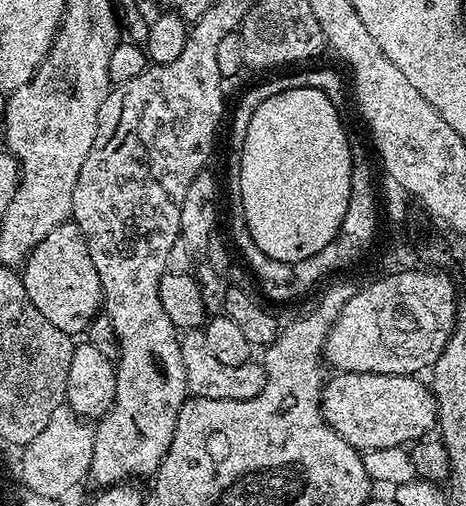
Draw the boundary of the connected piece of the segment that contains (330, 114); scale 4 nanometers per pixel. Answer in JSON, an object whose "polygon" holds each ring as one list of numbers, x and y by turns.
{"polygon":[[292,89,282,94,275,94,258,106,258,110,251,115,250,126,246,129,246,138,239,145,240,148,240,177,238,183,242,190,242,210,246,214,246,226,250,226,250,234,254,242,270,258,278,262,293,265,310,258,310,254,318,254,322,246,329,244,340,232,342,218,346,218,346,210,350,202,350,174,352,173,352,157,354,149,348,145,348,136,344,133,344,124,340,121,341,109,327,92,318,89]]}

